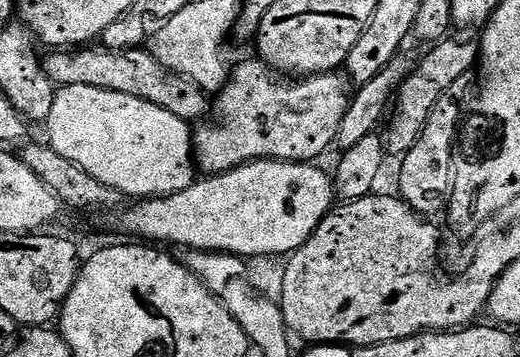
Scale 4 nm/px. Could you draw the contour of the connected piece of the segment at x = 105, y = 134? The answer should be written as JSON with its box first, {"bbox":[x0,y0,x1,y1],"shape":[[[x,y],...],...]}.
{"bbox":[45,86,196,199],"shape":[[[84,86],[56,89],[53,112],[49,112],[45,129],[46,141],[52,149],[101,184],[121,191],[128,199],[164,198],[189,188],[196,181],[192,127],[185,120],[173,116],[173,112],[165,112],[165,108],[157,108],[157,104],[149,104],[137,96]]]}

